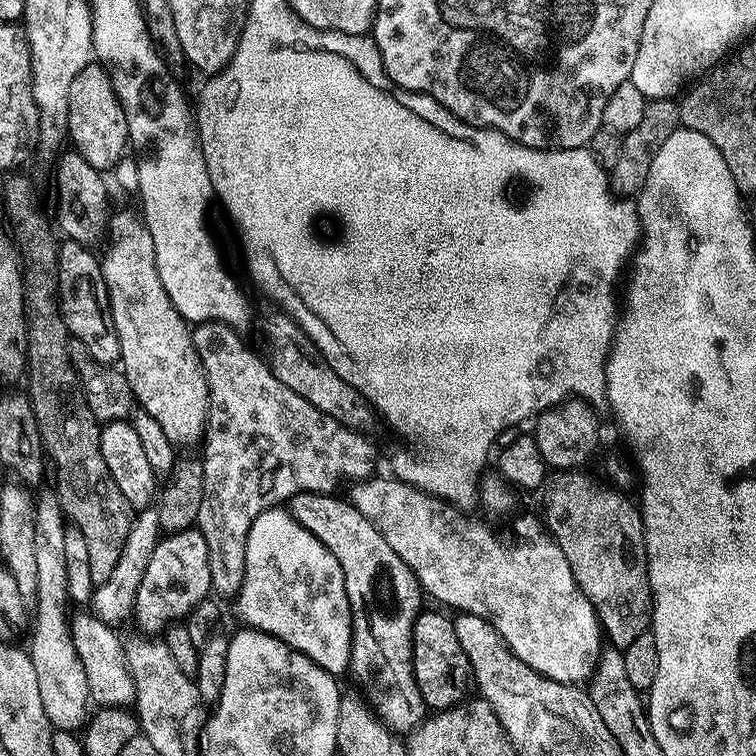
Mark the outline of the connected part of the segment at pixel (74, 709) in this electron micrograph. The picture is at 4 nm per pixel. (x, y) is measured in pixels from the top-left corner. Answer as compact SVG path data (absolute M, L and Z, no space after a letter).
M55 491L39 493L35 497L35 506L34 555L38 578L34 597L34 619L30 624L30 655L34 670L38 670L38 691L42 694L46 718L52 723L53 729L76 732L83 729L90 715L90 686L86 680L86 670L72 641L70 612L64 609L70 604L66 586L66 517Z

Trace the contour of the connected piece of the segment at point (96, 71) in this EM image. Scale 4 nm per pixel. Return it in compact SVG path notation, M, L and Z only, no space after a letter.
M99 62L88 64L74 82L70 82L70 102L68 103L68 140L71 147L90 166L101 170L115 169L116 163L125 159L124 147L129 147L126 114L114 94L114 86L108 77L108 69Z

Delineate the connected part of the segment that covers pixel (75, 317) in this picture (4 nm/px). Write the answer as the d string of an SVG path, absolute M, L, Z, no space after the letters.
M65 239L59 245L58 286L60 287L60 313L66 322L71 339L82 342L86 350L99 364L115 365L120 358L120 343L114 330L114 318L110 298L106 290L104 275L100 269L101 261L91 247Z

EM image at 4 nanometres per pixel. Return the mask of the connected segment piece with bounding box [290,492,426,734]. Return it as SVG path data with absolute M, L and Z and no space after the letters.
M299 492L290 501L290 511L296 521L310 534L314 534L338 558L338 566L342 566L342 578L346 582L346 598L352 611L352 645L348 658L347 671L356 679L359 695L375 713L385 728L393 733L407 734L417 728L426 716L424 698L418 688L414 670L412 669L412 631L414 622L420 617L422 605L420 582L410 566L394 554L390 542L382 538L382 534L347 499L339 500L339 495L327 492Z

